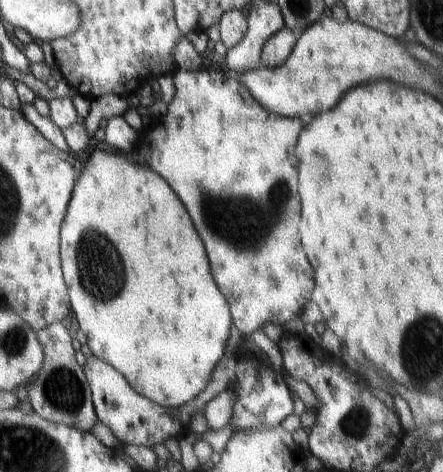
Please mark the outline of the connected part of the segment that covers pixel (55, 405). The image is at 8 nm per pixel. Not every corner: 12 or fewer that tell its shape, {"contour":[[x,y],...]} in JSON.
{"contour":[[67,325],[44,351],[28,402],[42,419],[92,432],[98,419]]}

